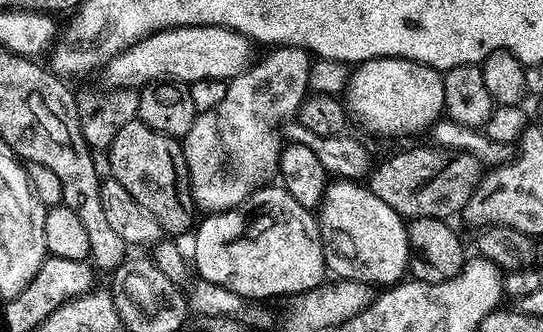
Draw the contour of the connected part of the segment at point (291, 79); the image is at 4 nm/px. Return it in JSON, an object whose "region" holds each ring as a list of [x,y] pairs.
{"region":[[[293,45],[272,47],[265,53],[268,54],[264,61],[257,60],[246,72],[228,82],[226,99],[222,99],[215,111],[197,113],[194,127],[190,127],[188,134],[182,138],[192,184],[192,199],[196,202],[197,210],[222,213],[226,209],[235,209],[243,205],[257,187],[263,186],[271,173],[273,176],[277,172],[282,139],[277,126],[276,129],[272,126],[272,121],[291,118],[304,104],[310,93],[313,58],[308,50]]]}

